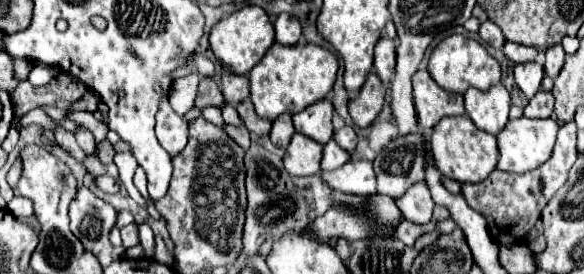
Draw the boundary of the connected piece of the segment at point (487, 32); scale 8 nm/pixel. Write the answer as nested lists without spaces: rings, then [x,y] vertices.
[[[487,20],[487,22],[481,24],[479,36],[483,38],[483,42],[487,42],[487,44],[493,46],[493,48],[503,48],[503,44],[505,44],[505,38],[503,38],[501,30],[499,30],[491,20]]]

